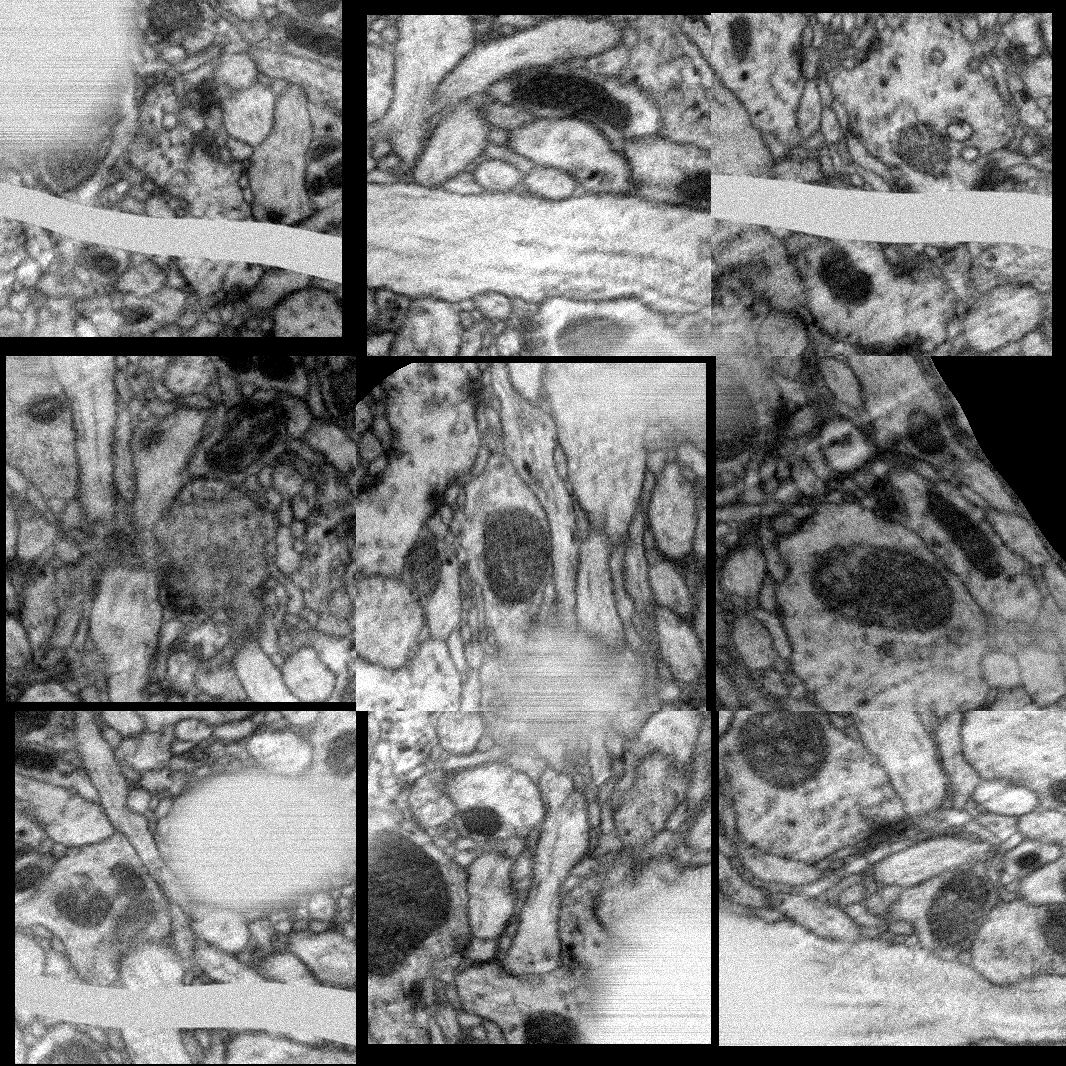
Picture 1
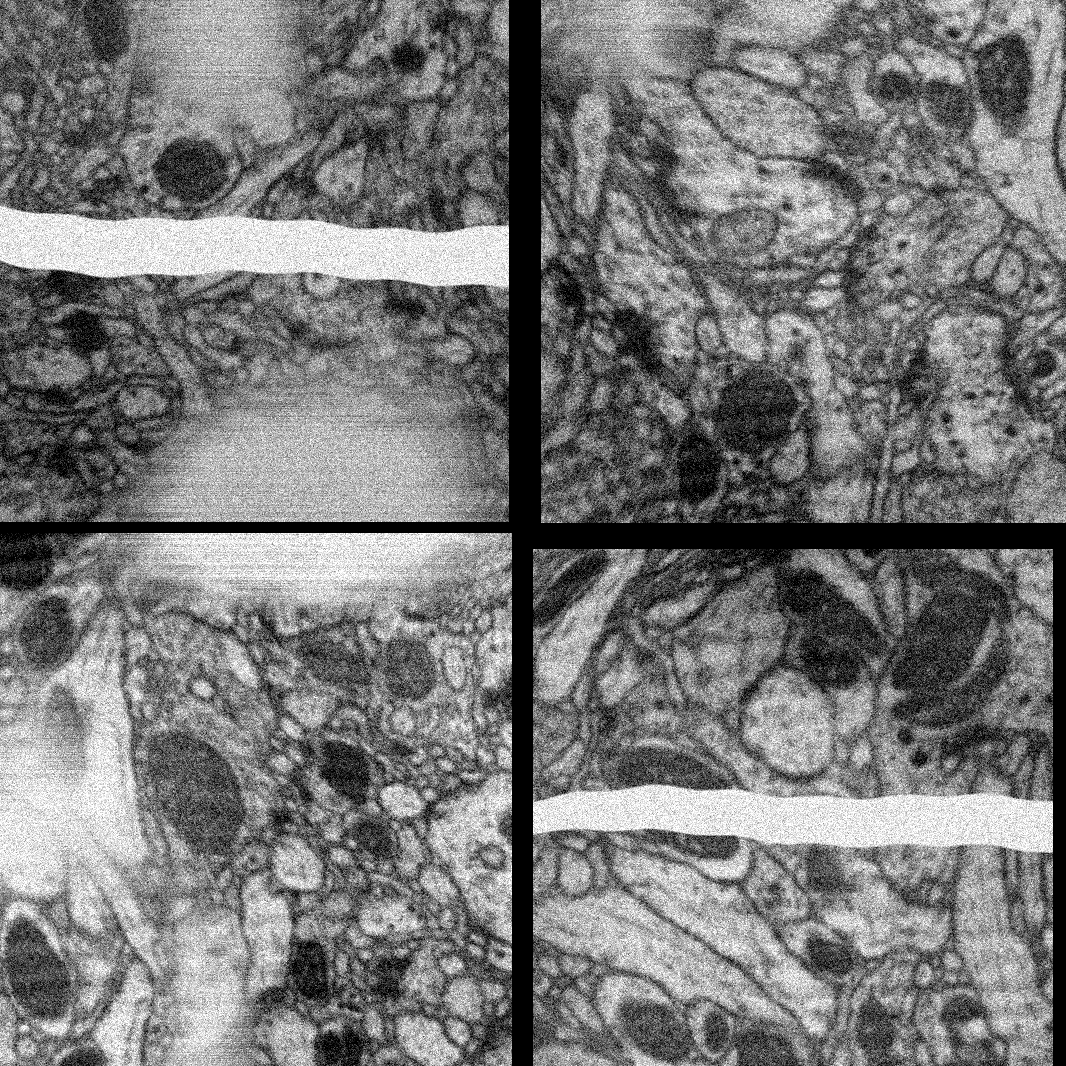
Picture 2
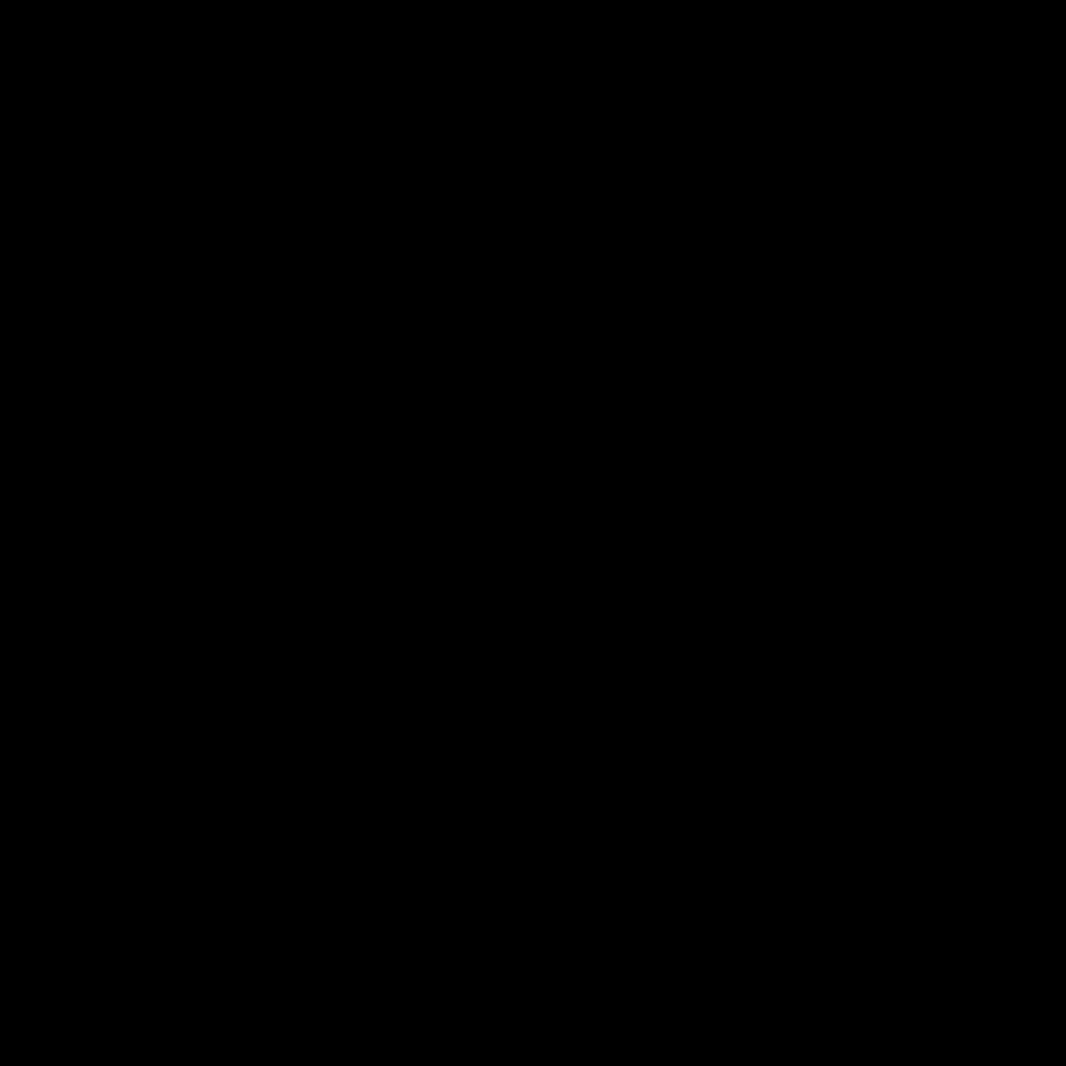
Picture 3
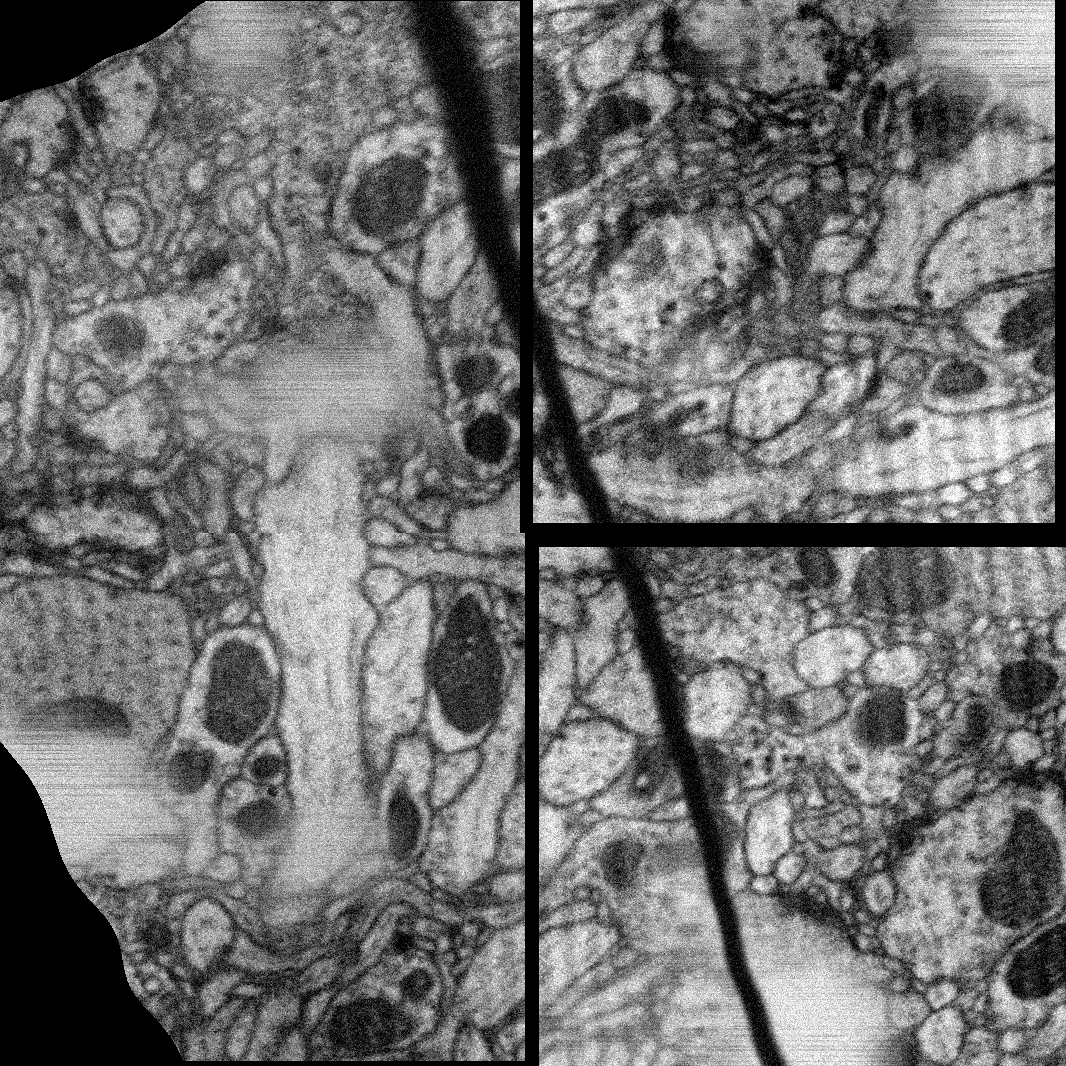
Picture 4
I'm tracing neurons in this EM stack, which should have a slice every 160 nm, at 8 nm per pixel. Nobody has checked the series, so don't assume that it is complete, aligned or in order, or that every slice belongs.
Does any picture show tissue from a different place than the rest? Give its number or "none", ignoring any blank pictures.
none

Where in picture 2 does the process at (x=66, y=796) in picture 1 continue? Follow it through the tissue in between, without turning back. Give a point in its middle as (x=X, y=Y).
(x=422, y=1036)

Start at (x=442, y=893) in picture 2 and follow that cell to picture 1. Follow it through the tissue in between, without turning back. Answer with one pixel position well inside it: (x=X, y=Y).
(x=749, y=638)

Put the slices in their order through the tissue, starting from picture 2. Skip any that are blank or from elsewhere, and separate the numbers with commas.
2, 4, 1

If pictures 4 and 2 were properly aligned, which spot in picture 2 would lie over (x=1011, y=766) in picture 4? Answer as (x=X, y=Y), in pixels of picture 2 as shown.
(x=416, y=811)

